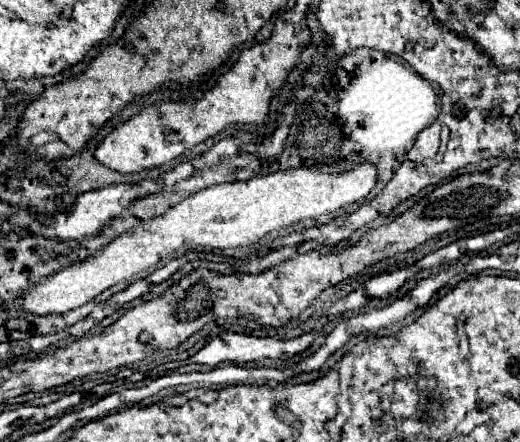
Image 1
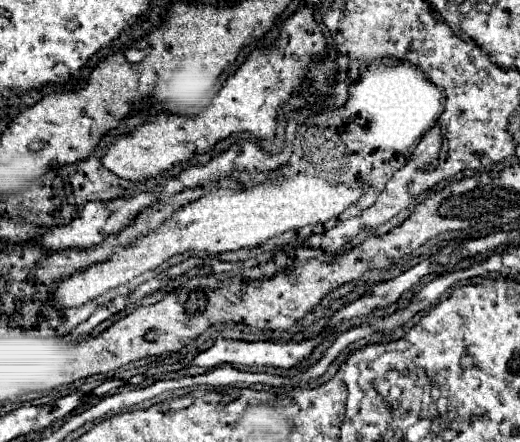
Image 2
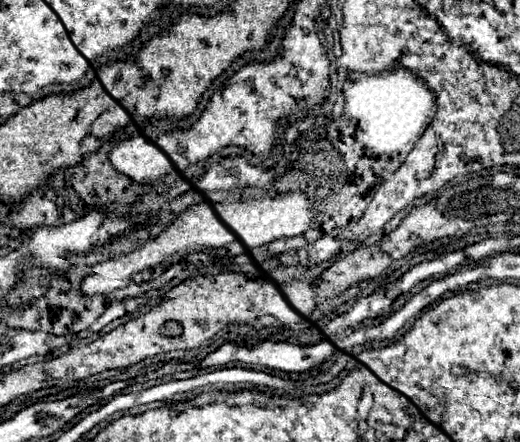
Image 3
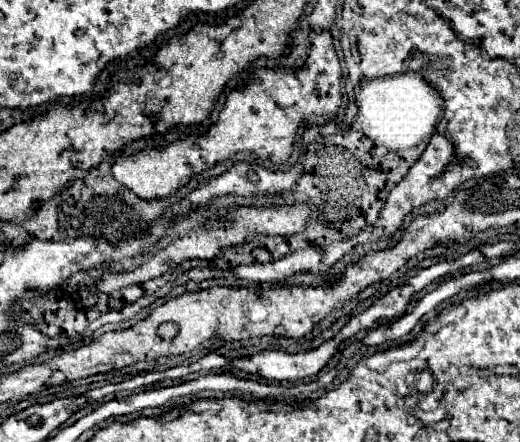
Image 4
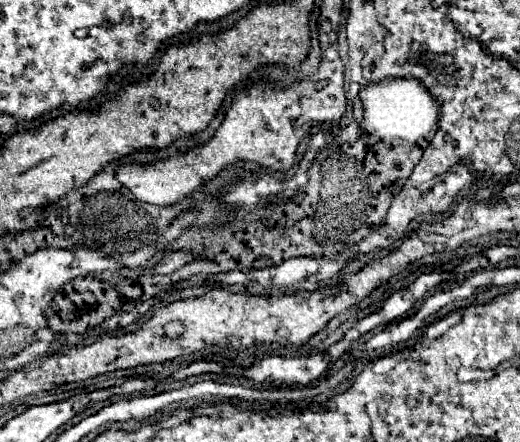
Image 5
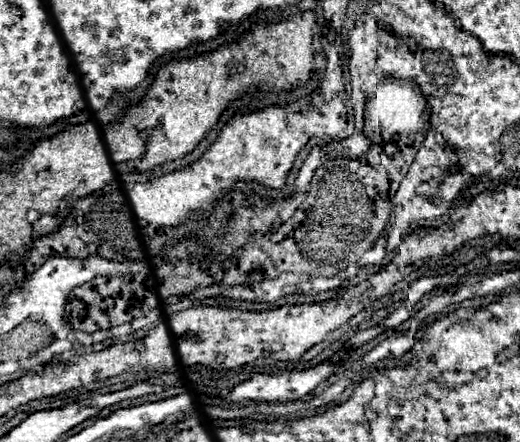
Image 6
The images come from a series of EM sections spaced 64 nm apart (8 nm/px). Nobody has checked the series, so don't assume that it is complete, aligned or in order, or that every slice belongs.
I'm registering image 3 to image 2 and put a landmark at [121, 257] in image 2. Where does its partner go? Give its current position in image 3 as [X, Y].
[123, 249]

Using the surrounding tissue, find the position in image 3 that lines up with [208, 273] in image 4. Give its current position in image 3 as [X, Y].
[211, 264]

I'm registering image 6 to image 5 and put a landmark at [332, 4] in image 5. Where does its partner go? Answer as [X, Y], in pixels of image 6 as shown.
[329, 11]

